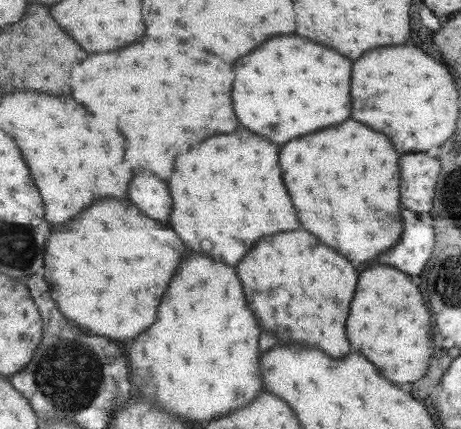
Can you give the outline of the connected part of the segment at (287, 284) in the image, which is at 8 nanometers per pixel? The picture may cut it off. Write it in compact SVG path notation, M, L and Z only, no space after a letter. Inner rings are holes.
M293 230L263 238L237 264L237 278L249 310L263 330L281 340L295 340L303 346L321 350L329 358L343 358L349 354L345 318L355 292L357 270L345 258L319 244L311 234ZM281 290L289 296L285 304L281 304Z

